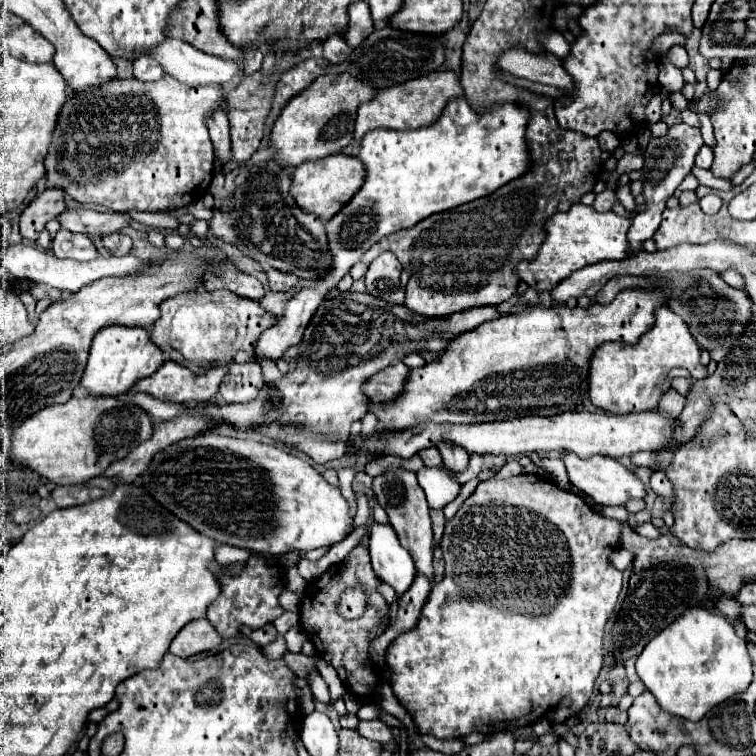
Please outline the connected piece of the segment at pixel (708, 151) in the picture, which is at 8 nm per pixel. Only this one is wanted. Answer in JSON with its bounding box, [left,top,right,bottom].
[695,145,713,169]

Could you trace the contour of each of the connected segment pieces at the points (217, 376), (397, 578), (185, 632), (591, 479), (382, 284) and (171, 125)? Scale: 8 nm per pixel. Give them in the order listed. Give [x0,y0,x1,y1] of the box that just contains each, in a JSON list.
[[133,361,227,403],[369,523,417,595],[169,619,223,657],[563,453,645,505],[365,251,405,305],[45,75,223,213]]

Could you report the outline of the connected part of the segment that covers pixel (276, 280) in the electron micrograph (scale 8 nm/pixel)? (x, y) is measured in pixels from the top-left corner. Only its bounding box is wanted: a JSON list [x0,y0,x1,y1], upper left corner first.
[265,269,299,293]

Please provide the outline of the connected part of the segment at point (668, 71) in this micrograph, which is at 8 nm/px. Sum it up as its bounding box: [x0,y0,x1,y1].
[659,59,685,91]

